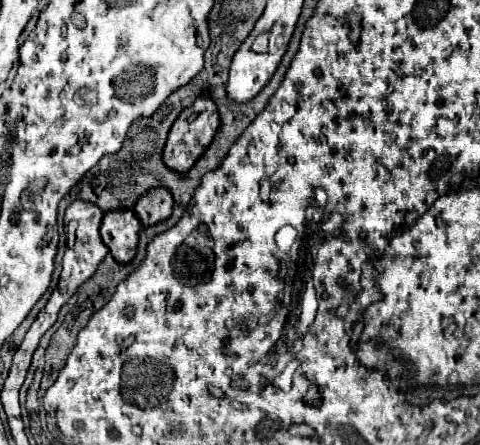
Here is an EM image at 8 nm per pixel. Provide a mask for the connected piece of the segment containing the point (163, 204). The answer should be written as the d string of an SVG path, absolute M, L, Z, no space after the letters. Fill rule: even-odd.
M154 188L146 192L138 204L136 204L136 216L140 218L142 226L154 226L158 222L164 222L172 214L172 194L164 188Z

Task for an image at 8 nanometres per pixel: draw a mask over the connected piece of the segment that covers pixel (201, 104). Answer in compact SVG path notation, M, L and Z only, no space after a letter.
M200 96L194 104L194 110L182 110L180 116L174 120L168 140L164 144L164 164L166 168L178 172L178 174L186 174L194 162L204 154L204 150L208 148L208 144L212 142L216 130L218 130L218 110L214 106L214 102L208 96Z

